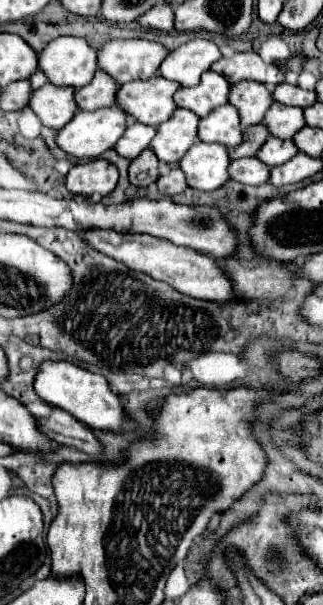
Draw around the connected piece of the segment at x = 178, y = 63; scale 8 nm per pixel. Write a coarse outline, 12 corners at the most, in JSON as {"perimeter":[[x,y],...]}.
{"perimeter":[[195,38],[169,52],[159,76],[195,86],[221,58],[211,40]]}

